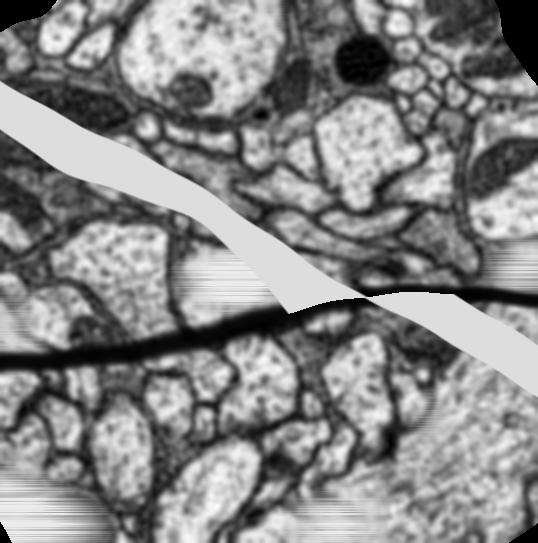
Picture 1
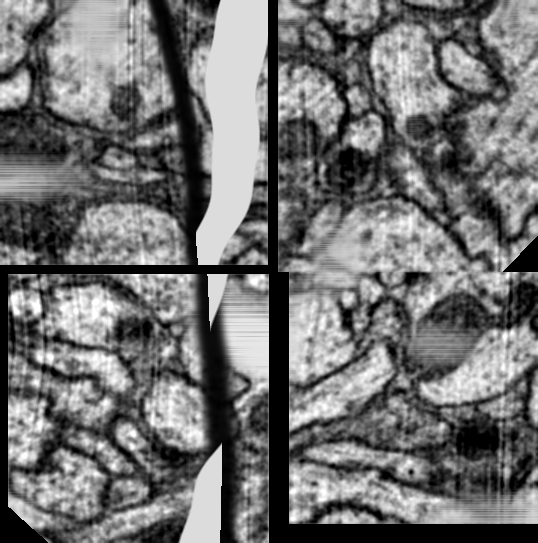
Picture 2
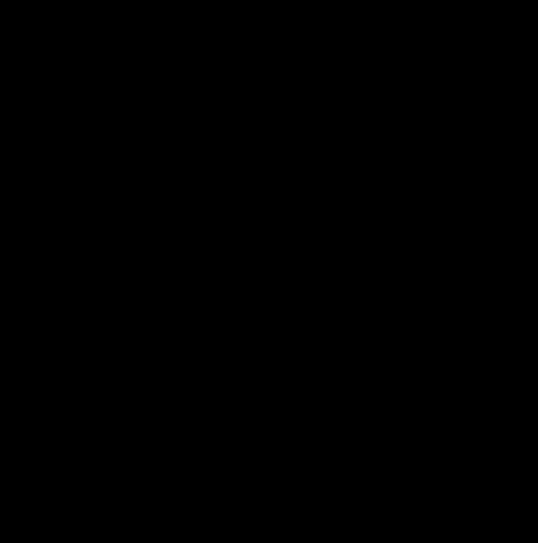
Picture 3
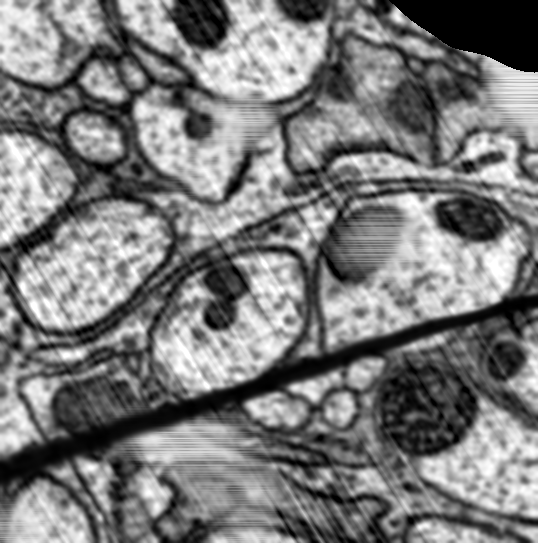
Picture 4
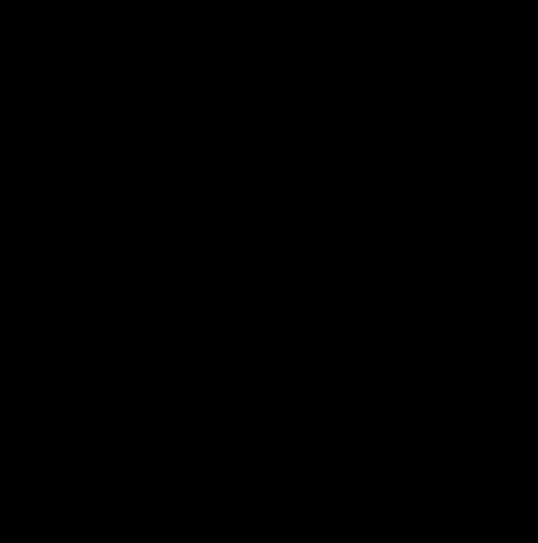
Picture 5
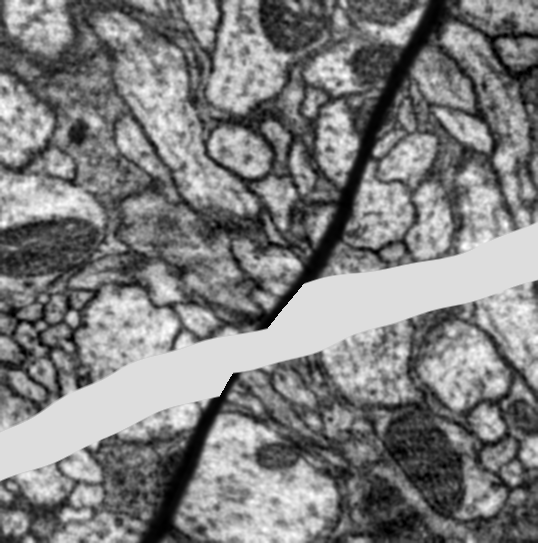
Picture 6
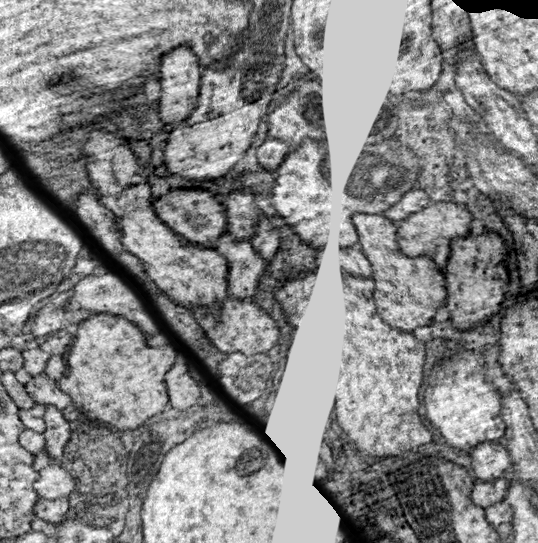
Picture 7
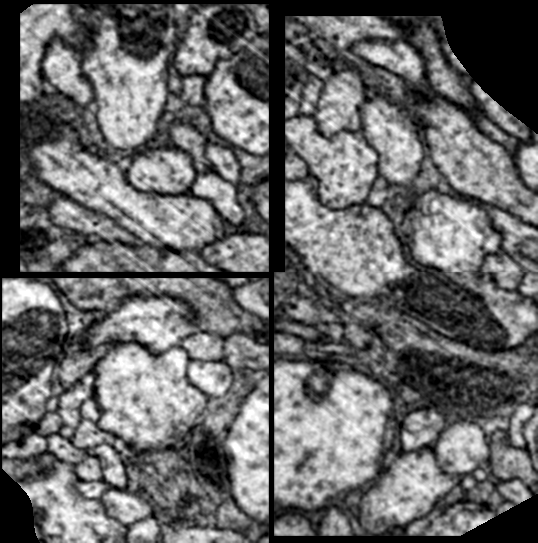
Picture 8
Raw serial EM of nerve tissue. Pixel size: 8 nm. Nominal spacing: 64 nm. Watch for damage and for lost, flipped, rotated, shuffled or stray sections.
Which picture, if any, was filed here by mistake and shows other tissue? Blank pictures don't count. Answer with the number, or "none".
4

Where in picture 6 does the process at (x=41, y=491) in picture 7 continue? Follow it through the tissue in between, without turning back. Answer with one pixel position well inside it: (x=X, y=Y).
(x=77, y=463)

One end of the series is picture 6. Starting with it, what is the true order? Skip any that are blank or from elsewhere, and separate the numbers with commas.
6, 8, 7, 2, 1

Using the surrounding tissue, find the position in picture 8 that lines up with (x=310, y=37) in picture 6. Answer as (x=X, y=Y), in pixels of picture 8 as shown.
(x=164, y=30)

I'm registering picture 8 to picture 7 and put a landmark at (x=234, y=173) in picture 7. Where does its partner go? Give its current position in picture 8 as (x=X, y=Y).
(x=172, y=127)

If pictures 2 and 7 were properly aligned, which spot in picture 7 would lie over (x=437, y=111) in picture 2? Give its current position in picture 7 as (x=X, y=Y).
(x=232, y=89)

